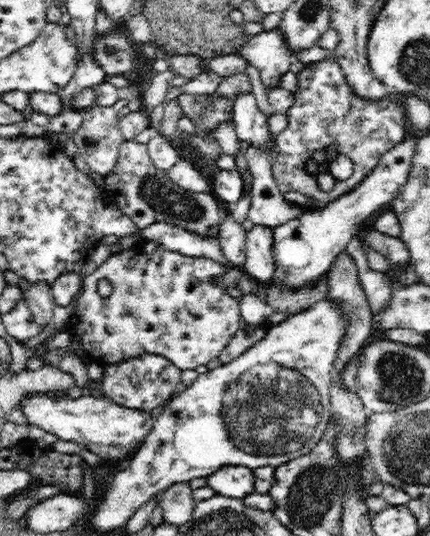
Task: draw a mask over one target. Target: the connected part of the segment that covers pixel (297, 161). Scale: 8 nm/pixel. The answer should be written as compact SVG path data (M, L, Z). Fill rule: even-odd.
M332 56L307 64L297 73L298 89L293 92L293 104L285 112L287 127L273 141L275 148L269 152L271 169L277 187L284 192L301 192L313 199L311 207L325 206L339 195L352 191L381 161L383 154L405 138L406 110L398 95L390 92L381 101L364 101L357 97L345 80L342 68ZM332 146L334 152L349 156L353 173L344 181L337 181L330 192L313 186L307 173L301 172L309 160L321 158Z

